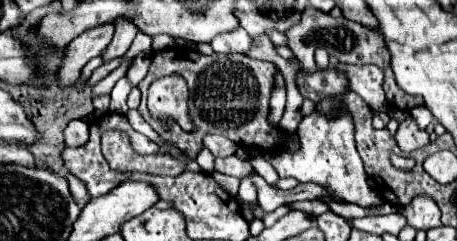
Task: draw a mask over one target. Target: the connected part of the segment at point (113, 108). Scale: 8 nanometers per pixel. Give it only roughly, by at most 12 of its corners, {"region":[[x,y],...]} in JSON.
{"region":[[125,76],[110,93],[110,112],[129,110],[127,97],[133,85]]}

